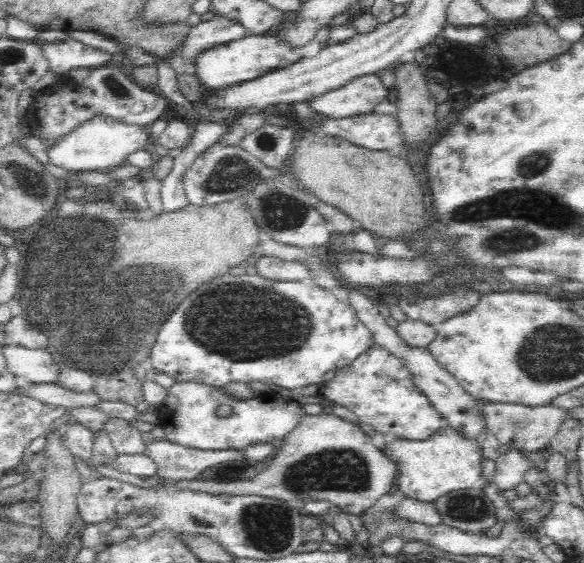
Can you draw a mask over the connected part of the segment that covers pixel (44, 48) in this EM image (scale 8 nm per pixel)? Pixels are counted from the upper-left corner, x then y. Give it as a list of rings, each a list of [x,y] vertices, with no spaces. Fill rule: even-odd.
[[[77,37],[60,42],[40,43],[38,41],[38,48],[48,61],[49,71],[59,76],[66,74],[68,69],[76,69],[76,67],[103,66],[106,61],[110,61],[111,57],[109,53],[84,45]]]

